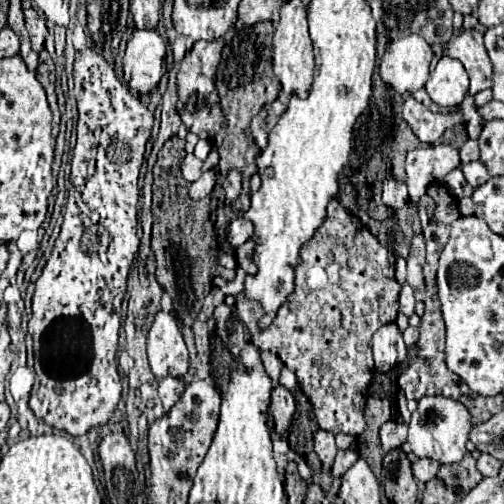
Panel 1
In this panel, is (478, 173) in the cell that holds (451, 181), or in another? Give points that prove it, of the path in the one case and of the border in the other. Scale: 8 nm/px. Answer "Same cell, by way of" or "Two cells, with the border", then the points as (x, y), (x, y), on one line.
Two cells, with the border (461, 167), (461, 170), (463, 171), (463, 174), (465, 175), (467, 182), (474, 189)

